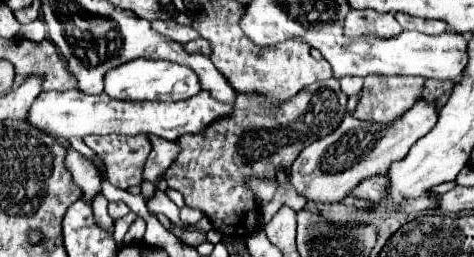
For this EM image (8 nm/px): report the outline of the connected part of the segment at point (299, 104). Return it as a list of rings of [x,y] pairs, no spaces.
[[[313,86],[303,88],[301,92],[297,92],[297,96],[281,102],[279,106],[271,106],[265,100],[267,100],[265,94],[257,94],[257,92],[253,94],[247,92],[237,96],[231,116],[219,118],[217,122],[213,122],[211,126],[207,126],[197,134],[183,134],[181,138],[177,138],[177,144],[181,150],[179,150],[179,156],[173,160],[173,164],[167,168],[169,188],[179,190],[187,206],[203,210],[203,214],[211,220],[213,228],[225,236],[249,236],[259,224],[257,208],[253,206],[253,194],[245,190],[245,182],[241,182],[241,178],[249,178],[249,176],[275,178],[277,166],[289,168],[293,164],[293,158],[297,158],[297,154],[305,146],[309,146],[311,142],[315,142],[325,134],[331,134],[341,124],[341,118],[345,116],[345,104],[347,104],[345,94],[343,98],[339,98],[337,92],[331,88],[315,90]]]

